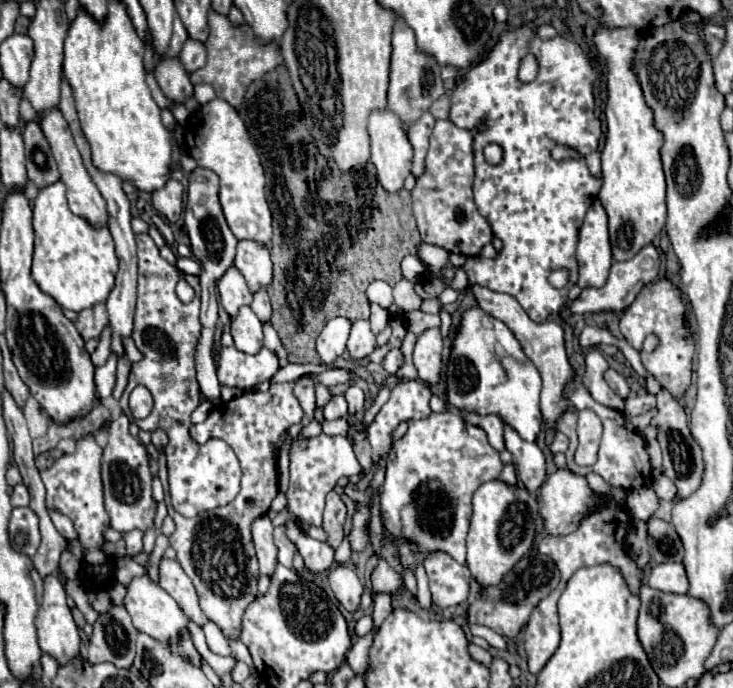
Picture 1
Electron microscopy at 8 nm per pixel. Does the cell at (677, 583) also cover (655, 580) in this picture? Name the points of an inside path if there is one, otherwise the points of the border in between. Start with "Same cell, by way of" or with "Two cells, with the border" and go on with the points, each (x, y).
Same cell, by way of (666, 583)

